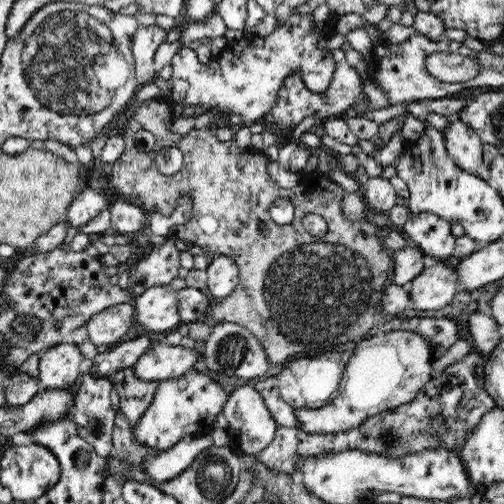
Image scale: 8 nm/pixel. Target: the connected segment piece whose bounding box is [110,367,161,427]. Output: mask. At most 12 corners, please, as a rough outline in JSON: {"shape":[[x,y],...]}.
{"shape":[[133,367],[110,379],[134,427],[161,381],[140,380]]}

